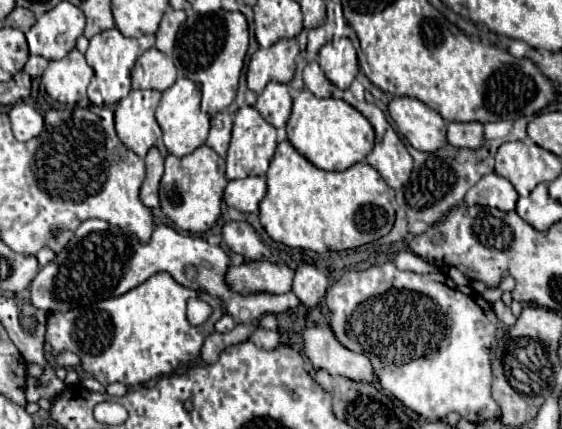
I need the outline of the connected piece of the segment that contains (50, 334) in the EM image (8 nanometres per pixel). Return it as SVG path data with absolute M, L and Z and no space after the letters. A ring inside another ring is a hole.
M158 272L154 276L150 276L144 284L132 288L130 292L116 296L116 298L108 298L108 300L100 300L90 308L80 308L80 310L68 310L68 312L50 312L48 314L48 324L46 324L46 342L52 346L52 350L56 354L60 352L74 352L82 358L82 368L92 374L102 386L108 386L112 382L122 382L130 388L148 382L156 376L168 374L174 368L178 368L180 360L194 360L200 356L200 348L202 342L208 334L214 332L214 324L216 320L220 320L222 316L222 306L220 300L206 294L206 292L196 292L190 288L184 288L180 284L176 284L176 280L168 274L168 272ZM190 298L200 298L206 300L212 306L212 316L206 320L206 324L200 326L192 326L188 322L186 316L186 302Z

